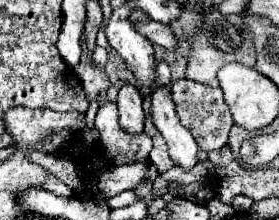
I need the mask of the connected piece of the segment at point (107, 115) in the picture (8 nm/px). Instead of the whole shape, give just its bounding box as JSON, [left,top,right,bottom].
[95,100,153,164]

